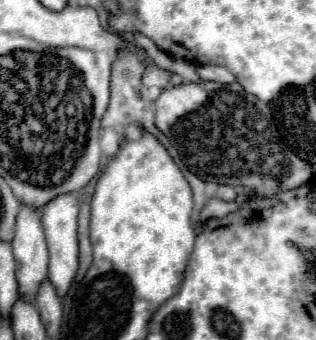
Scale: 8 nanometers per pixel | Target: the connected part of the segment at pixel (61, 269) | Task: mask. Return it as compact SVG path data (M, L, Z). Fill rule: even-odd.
M74 194L58 196L42 208L42 228L46 234L46 244L50 252L50 282L56 288L58 296L64 298L76 272L78 272L78 234L76 234L76 218L78 218L78 198Z

